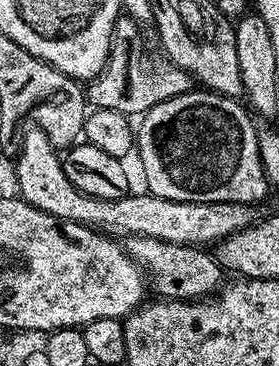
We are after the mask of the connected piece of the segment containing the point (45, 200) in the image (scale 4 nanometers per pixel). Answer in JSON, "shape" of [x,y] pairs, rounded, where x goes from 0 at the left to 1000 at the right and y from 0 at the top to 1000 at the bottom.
{"shape":[[[140,344],[104,347],[104,361],[68,374],[72,418],[57,426],[57,503],[72,511],[68,544],[165,585],[194,585],[226,601],[308,612],[348,628],[444,634],[459,645],[566,650],[627,667],[760,672],[824,639],[889,623],[925,598],[914,557],[839,552],[624,552],[541,530],[462,530],[419,546],[337,541],[294,530],[251,486],[237,486],[229,451],[186,380]]]}

